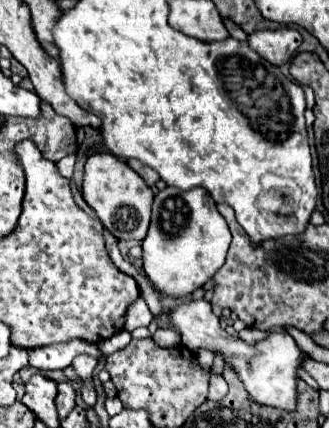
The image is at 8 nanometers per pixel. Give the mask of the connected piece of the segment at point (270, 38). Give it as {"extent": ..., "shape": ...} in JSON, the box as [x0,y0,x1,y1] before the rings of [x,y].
{"extent":[249,27,301,67],"shape":[[[281,27],[275,31],[265,29],[249,35],[249,47],[253,47],[253,51],[257,51],[263,59],[267,59],[277,67],[287,63],[299,45],[301,35],[293,27]]]}

